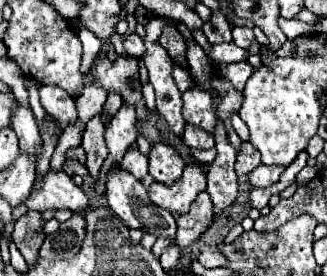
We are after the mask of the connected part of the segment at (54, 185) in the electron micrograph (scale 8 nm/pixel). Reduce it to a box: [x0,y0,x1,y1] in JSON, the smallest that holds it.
[23,170,87,214]

